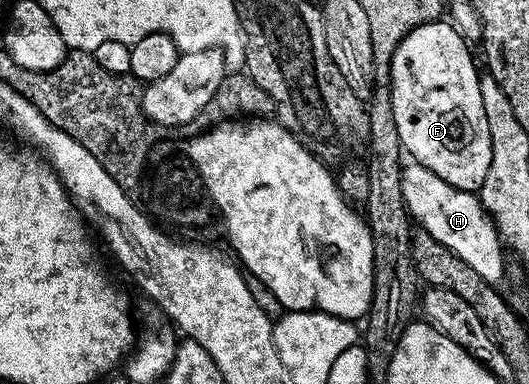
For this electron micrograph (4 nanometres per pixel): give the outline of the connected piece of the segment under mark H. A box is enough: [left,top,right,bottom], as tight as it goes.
[402,160,507,283]

